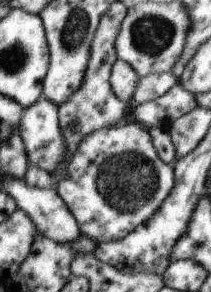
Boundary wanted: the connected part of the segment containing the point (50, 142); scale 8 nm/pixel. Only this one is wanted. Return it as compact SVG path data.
M40 99L34 107L24 109L18 129L28 165L54 175L54 171L60 169L60 163L68 159L62 125L56 123L56 105Z

